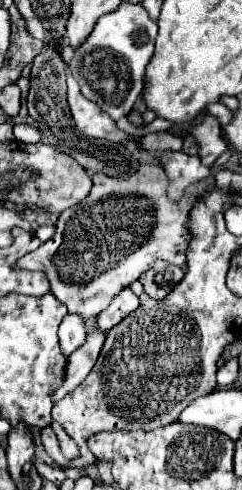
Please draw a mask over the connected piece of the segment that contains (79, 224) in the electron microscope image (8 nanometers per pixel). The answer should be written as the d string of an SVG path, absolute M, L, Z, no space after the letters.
M140 164L138 170L132 172L132 174L128 174L128 176L106 176L104 172L92 174L92 190L90 190L90 196L86 196L86 200L82 200L82 204L76 204L74 208L64 210L64 212L58 216L58 228L56 228L54 236L52 236L48 242L44 242L38 250L26 254L26 256L20 260L20 266L22 266L22 268L28 268L28 270L42 270L42 272L48 276L48 280L50 280L50 292L52 292L60 302L64 302L70 312L78 312L78 314L84 316L84 318L90 318L90 316L100 314L100 312L110 304L110 300L112 300L114 296L118 296L120 290L128 288L134 280L138 280L138 278L142 276L142 272L146 272L146 268L150 268L150 264L154 264L154 260L164 260L164 262L176 264L176 266L184 266L184 264L186 264L186 248L188 248L188 244L190 244L190 230L186 228L186 220L188 220L188 216L190 216L190 212L192 212L198 196L196 196L196 194L182 194L180 200L172 202L172 200L168 198L168 192L166 192L166 190L168 190L168 184L170 184L170 180L168 180L164 168L158 166L158 164Z

